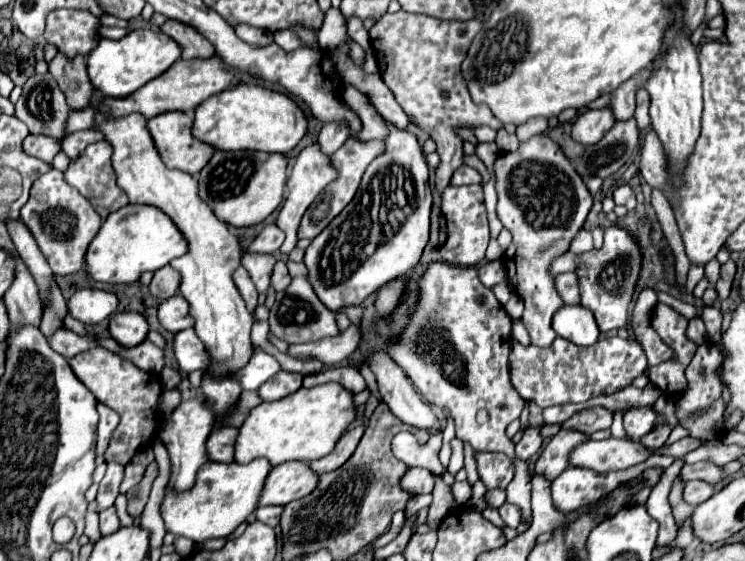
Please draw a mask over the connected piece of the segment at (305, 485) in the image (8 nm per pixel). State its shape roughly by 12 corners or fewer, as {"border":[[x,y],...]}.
{"border":[[304,461],[272,469],[260,505],[288,505],[312,493],[316,473]]}

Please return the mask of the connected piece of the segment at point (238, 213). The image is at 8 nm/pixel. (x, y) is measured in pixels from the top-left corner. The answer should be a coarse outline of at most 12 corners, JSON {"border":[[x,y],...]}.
{"border":[[216,151],[200,197],[234,227],[284,199],[288,157]]}

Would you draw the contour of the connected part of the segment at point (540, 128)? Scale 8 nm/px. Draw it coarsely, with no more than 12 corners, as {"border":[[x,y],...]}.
{"border":[[542,117],[530,119],[516,129],[522,143],[548,129],[548,121]]}

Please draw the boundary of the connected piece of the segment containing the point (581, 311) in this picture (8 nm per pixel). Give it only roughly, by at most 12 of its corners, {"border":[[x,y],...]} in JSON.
{"border":[[562,305],[552,327],[576,345],[592,345],[600,335],[590,309]]}

